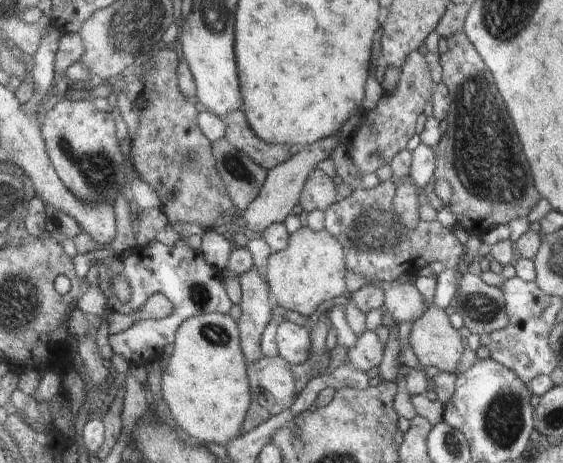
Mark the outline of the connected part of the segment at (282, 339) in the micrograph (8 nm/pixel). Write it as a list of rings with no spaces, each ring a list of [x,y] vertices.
[[[283,321],[277,327],[276,341],[279,355],[291,364],[299,366],[311,355],[311,337],[304,326]]]

